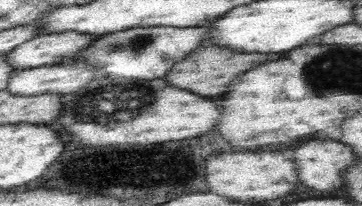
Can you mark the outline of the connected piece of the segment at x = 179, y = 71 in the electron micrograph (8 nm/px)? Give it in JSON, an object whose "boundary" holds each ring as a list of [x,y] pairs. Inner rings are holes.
{"boundary":[[[202,45],[193,49],[187,56],[183,56],[181,60],[175,60],[163,74],[163,81],[175,89],[189,90],[193,94],[199,96],[217,96],[221,92],[225,92],[225,86],[241,72],[253,68],[255,64],[261,64],[265,60],[273,60],[277,58],[275,54],[259,54],[259,53],[238,53],[227,49],[227,47],[215,47]]]}

